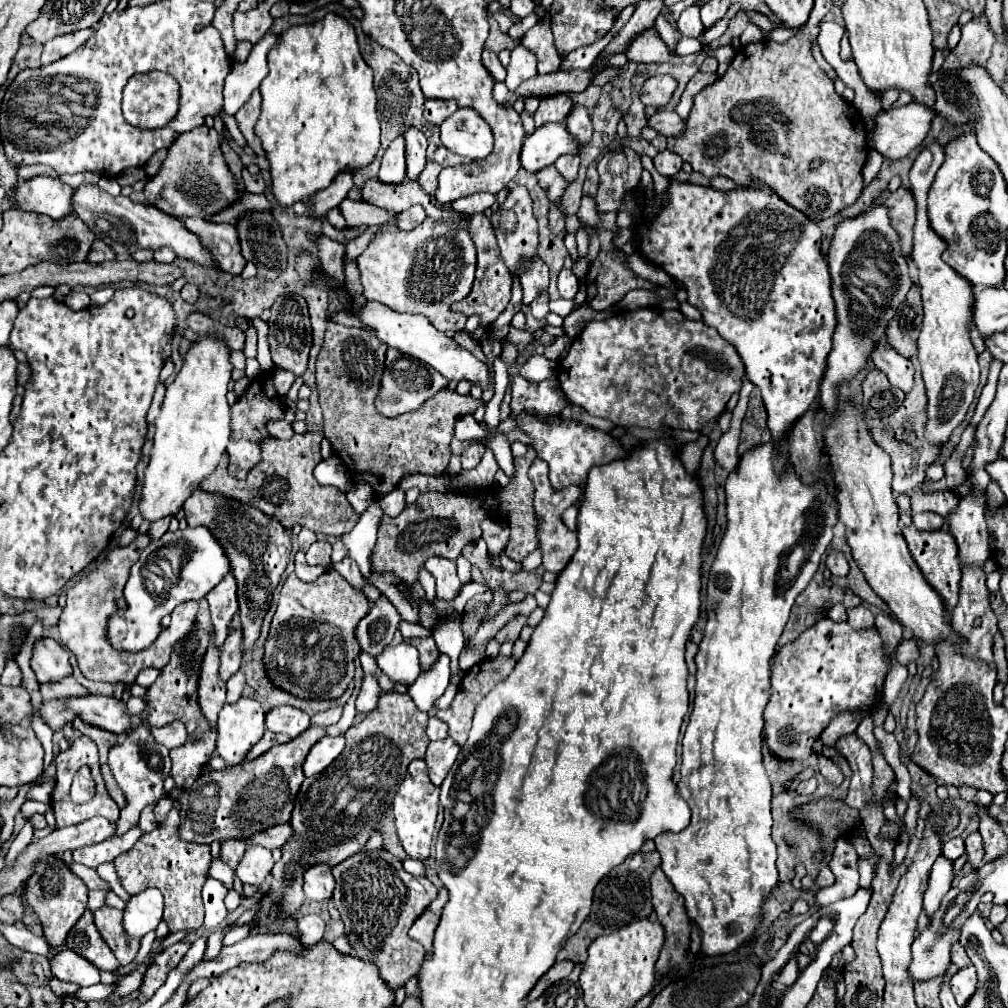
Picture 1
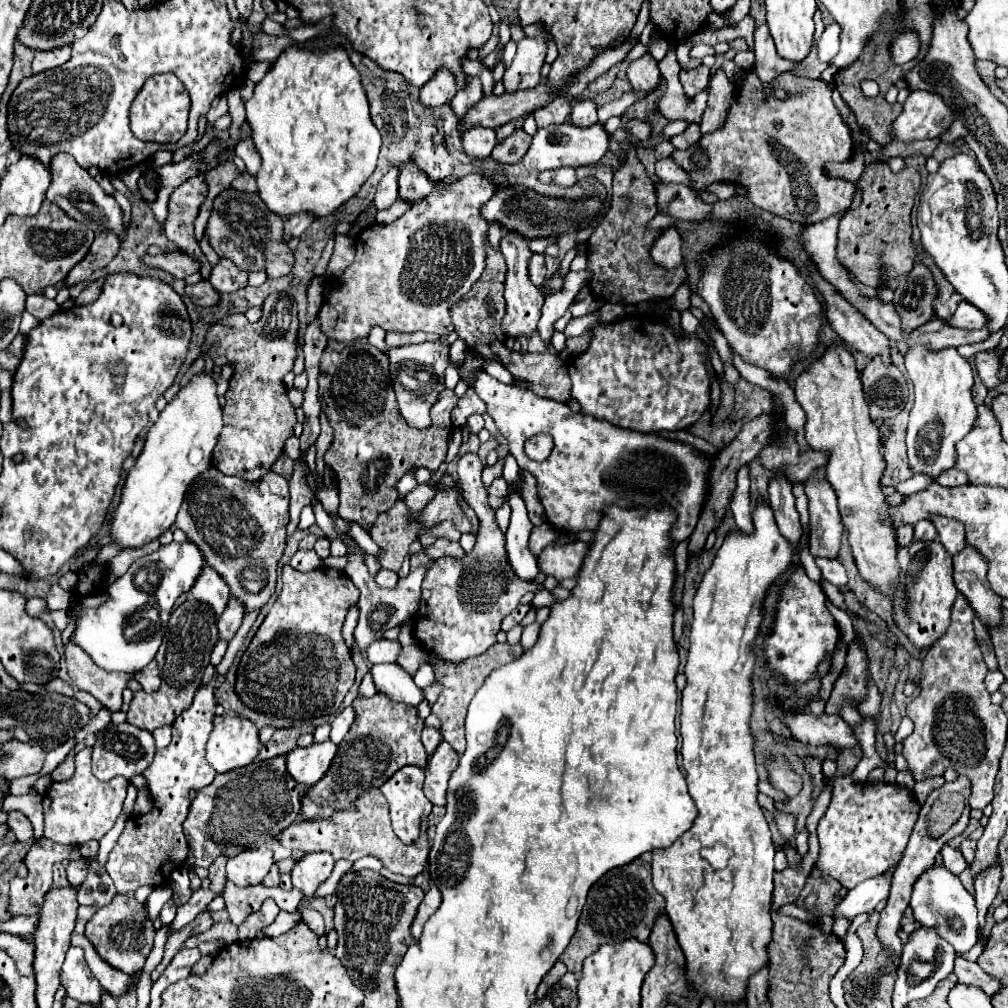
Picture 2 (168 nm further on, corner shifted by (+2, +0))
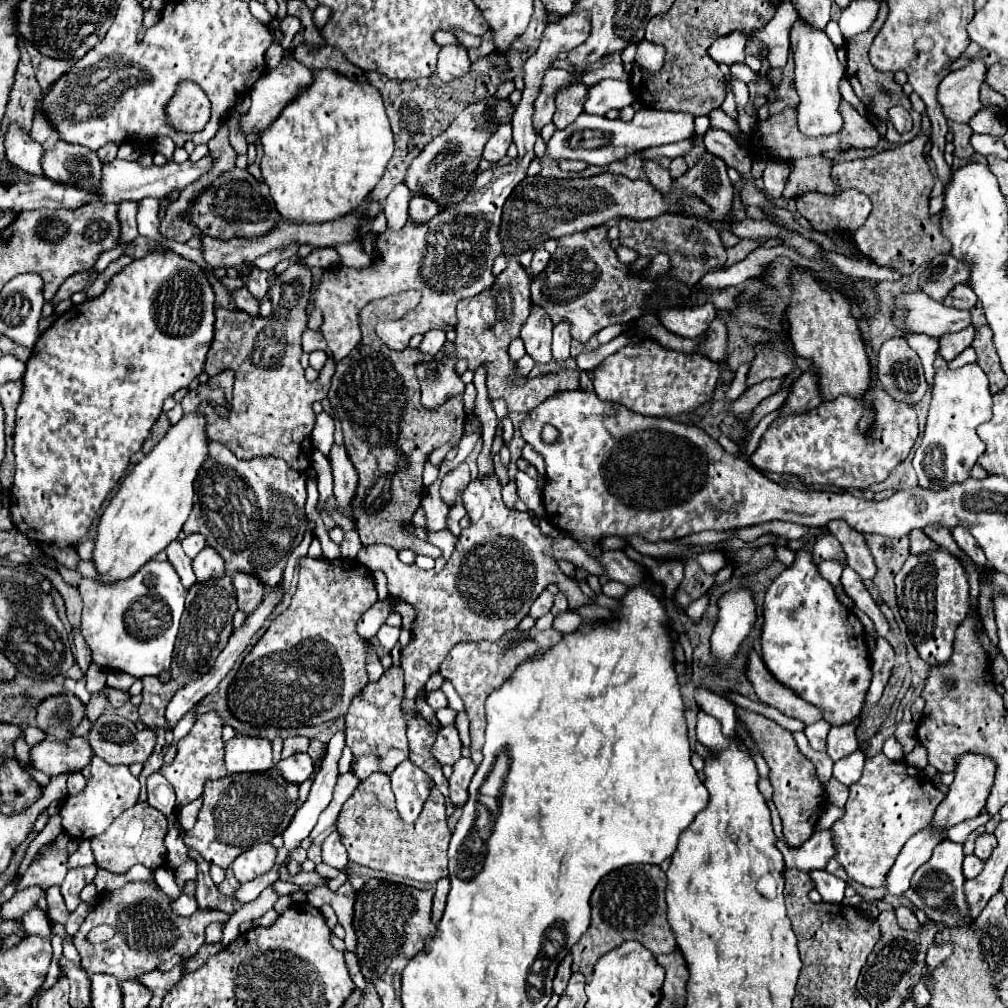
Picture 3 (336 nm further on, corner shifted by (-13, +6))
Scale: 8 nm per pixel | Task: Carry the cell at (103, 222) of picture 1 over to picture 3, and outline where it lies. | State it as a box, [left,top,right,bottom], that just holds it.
[41,140,101,186]

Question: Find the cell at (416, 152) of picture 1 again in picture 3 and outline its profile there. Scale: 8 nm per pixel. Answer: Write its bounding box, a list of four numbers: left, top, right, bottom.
[409,198,439,224]

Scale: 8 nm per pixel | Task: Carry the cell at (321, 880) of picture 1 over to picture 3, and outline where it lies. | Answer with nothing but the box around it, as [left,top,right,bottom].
[321,830,349,870]

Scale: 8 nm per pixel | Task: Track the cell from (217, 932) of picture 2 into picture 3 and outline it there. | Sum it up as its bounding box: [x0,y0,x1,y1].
[73,882,229,982]

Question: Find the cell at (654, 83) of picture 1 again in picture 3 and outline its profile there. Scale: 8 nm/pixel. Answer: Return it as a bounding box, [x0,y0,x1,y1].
[635,40,665,72]

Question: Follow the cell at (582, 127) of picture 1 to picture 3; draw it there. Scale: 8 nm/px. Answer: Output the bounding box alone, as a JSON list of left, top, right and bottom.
[583,80,635,116]

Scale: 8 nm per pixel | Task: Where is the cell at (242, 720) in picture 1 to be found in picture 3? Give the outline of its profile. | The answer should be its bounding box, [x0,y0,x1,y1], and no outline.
[225,736,271,774]

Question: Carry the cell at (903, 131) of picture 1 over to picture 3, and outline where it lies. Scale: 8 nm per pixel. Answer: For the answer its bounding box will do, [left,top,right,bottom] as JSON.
[937,56,987,124]

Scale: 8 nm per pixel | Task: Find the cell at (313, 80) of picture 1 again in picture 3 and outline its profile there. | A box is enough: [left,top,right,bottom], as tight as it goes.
[261,70,393,224]

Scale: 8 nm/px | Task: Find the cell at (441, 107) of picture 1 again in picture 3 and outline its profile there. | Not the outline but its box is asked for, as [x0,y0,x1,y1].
[437,44,471,82]

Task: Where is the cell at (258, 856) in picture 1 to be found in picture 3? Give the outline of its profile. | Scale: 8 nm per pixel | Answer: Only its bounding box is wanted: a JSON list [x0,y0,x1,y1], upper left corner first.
[231,844,277,882]

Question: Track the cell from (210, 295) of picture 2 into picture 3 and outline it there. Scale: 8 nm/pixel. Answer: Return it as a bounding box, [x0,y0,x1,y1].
[231,286,259,316]

